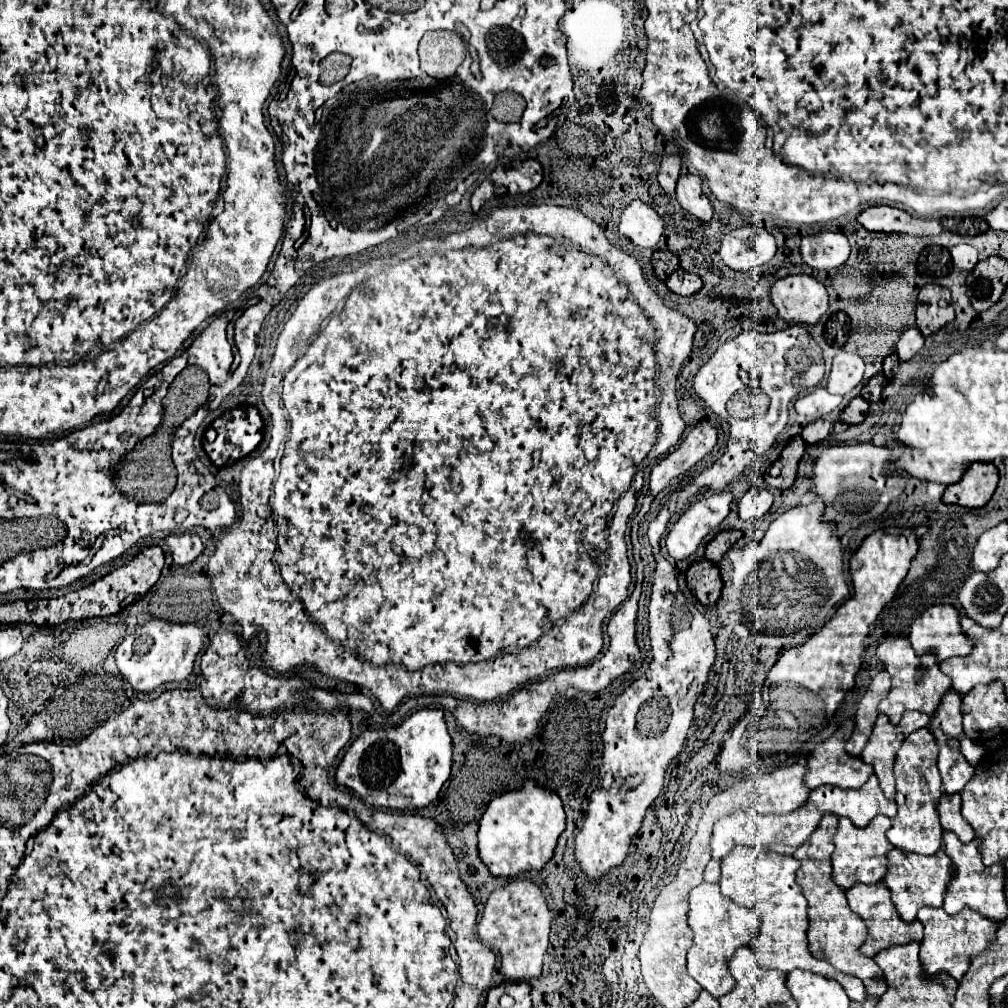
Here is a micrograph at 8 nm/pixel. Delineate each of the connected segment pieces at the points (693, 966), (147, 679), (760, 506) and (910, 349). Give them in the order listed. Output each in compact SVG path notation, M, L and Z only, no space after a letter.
M702 882L690 892L690 912L688 924L694 932L694 946L688 950L688 974L714 998L728 994L734 988L732 974L728 972L728 962L736 948L750 944L760 928L760 918L752 908L738 906L730 898L722 896L718 884Z
M150 620L120 642L116 650L116 666L136 692L148 694L158 686L186 680L192 672L194 658L200 646L202 646L202 630L198 626L172 624L166 620Z
M762 486L762 488L750 488L742 496L742 500L738 502L738 516L742 520L752 522L752 520L762 518L770 510L770 506L772 506L772 494L768 492L766 486Z
M908 328L908 330L904 330L902 332L902 336L900 336L900 340L898 340L898 356L900 356L900 360L910 360L910 358L914 358L914 354L920 350L924 346L924 336L920 334L920 330L918 328Z

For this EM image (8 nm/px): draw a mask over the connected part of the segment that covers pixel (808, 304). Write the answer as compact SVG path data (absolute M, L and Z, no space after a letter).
M794 274L776 280L770 288L770 298L784 322L818 324L828 310L824 284L808 274Z

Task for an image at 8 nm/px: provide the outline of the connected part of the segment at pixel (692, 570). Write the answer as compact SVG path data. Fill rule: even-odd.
M706 558L694 562L688 568L686 582L688 582L688 590L700 600L702 606L714 606L724 586L718 566Z

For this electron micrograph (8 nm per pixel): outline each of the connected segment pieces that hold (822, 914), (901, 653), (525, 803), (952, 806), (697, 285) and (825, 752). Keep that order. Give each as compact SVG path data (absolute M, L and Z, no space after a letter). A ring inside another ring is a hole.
M828 812L828 816L824 816L824 820L820 820L820 828L816 828L816 832L812 832L812 836L808 836L808 840L804 844L800 844L800 848L796 848L796 852L794 852L794 856L800 860L800 868L796 872L796 882L800 884L802 894L808 900L810 952L822 960L828 960L836 970L858 976L864 982L870 996L882 996L888 988L882 968L872 958L860 954L860 946L864 944L864 940L868 936L866 924L856 914L852 914L852 910L848 908L848 902L846 902L846 890L840 888L838 884L834 884L834 880L832 880L830 856L834 852L836 828L838 828L838 816L832 816L832 812Z
M906 636L882 642L876 650L876 656L884 662L886 672L892 676L892 686L878 706L878 710L882 714L886 714L892 720L892 724L900 722L904 710L932 714L940 706L944 694L952 688L952 682L948 680L948 676L944 676L940 672L940 668L936 664L936 656L916 656L916 652Z
M526 782L520 790L500 794L488 804L478 830L480 860L494 876L502 878L516 878L522 872L542 870L554 854L556 842L564 832L564 822L566 814L560 798L534 782Z
M960 794L956 796L942 796L940 804L936 806L938 816L940 816L940 824L944 830L952 830L962 842L970 842L974 838L972 826L964 820L964 816L960 814Z
M676 270L668 280L666 280L668 290L672 290L678 296L690 296L702 288L702 280L696 274L690 274L686 270Z
M852 718L844 720L840 724L840 728L836 730L836 734L832 734L826 742L818 744L812 750L812 754L808 758L808 774L804 776L804 782L806 782L806 786L810 790L814 790L814 788L818 788L822 784L832 784L832 786L838 786L838 788L860 788L860 786L866 784L868 776L872 774L872 766L866 764L860 756L848 756L848 752L844 750L844 744L850 738L852 728L854 728Z

